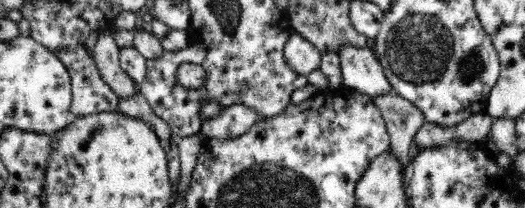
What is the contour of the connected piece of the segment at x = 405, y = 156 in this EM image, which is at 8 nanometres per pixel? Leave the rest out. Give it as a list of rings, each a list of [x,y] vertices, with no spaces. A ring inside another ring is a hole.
[[[393,92],[382,96],[371,96],[372,105],[380,110],[386,129],[391,138],[390,149],[406,165],[404,179],[406,184],[412,178],[414,136],[426,124],[422,111],[418,111],[412,102],[408,102]]]

